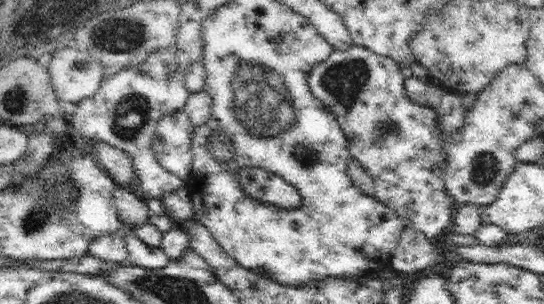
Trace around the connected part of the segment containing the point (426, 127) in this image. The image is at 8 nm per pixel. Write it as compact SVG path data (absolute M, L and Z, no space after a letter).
M354 44L346 50L334 51L327 60L317 64L309 72L309 89L314 98L329 108L343 130L350 155L357 159L374 180L374 197L378 202L393 208L409 226L427 239L451 229L453 209L456 207L445 189L445 164L447 155L443 149L443 135L439 130L436 109L428 104L420 105L406 95L404 86L406 71L389 56L379 56L367 48Z

